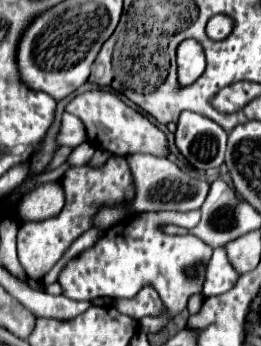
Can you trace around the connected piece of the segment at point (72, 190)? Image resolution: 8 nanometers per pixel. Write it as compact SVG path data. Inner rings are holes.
M110 156L110 160L102 168L83 166L69 169L60 178L60 186L64 190L66 204L58 216L48 218L44 222L26 222L18 226L18 260L22 262L28 276L34 280L42 280L44 274L50 272L52 266L56 264L56 242L60 242L60 258L62 258L62 254L70 248L70 244L80 234L92 228L96 208L118 206L130 202L134 196L134 178L124 156Z

